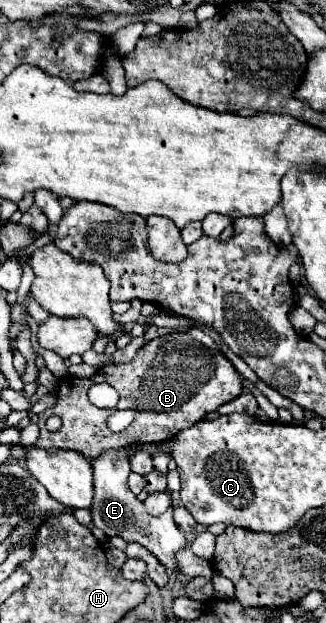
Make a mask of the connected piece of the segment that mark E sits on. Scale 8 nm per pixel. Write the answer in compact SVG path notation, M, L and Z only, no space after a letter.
M124 449L116 451L106 451L92 463L94 469L94 505L92 505L92 523L106 533L106 537L122 537L126 541L136 541L150 549L152 555L158 557L158 561L168 567L178 571L176 561L174 561L174 551L182 549L186 543L184 533L176 527L172 513L164 513L160 517L148 515L144 511L144 503L132 495L128 489L128 475L130 475L130 463L128 457L124 455Z

